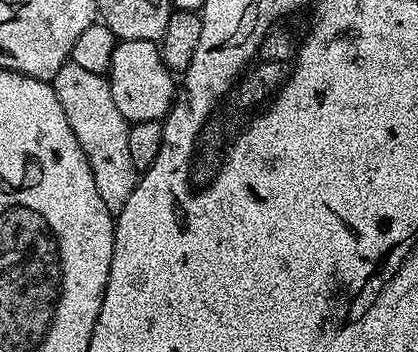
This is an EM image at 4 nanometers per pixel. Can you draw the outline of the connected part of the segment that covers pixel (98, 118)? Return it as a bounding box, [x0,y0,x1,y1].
[51,60,138,212]

